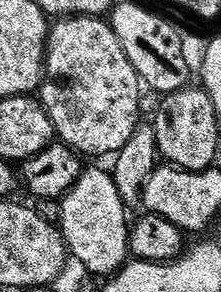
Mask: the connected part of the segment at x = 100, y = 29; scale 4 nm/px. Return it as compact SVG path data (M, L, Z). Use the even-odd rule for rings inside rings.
M70 17L57 20L49 34L46 55L49 61L50 80L43 86L42 102L53 120L59 140L80 155L93 153L94 156L100 157L103 153L111 155L119 153L126 147L127 141L136 133L142 121L140 120L142 80L111 24L98 17Z

